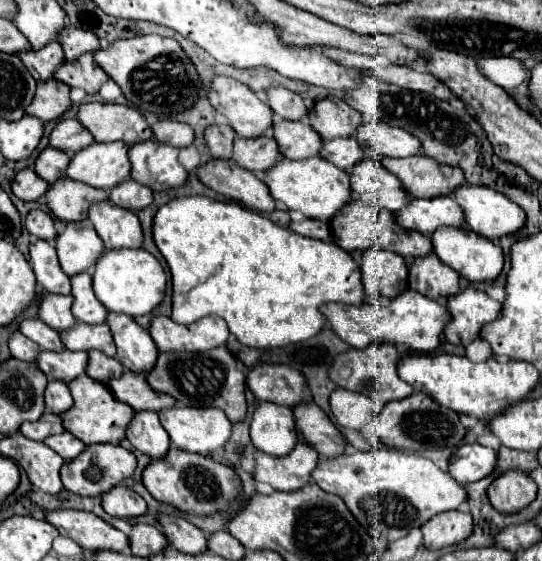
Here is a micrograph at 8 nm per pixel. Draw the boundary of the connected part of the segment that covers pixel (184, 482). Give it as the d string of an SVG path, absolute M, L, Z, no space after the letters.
M170 447L168 457L152 459L146 465L142 473L142 483L154 499L164 501L180 511L188 511L196 515L208 515L208 513L224 509L234 497L240 495L240 489L242 489L240 479L230 467L216 463L214 459L206 455L192 455L176 447Z

